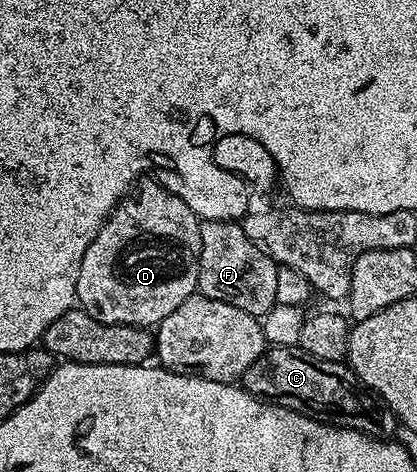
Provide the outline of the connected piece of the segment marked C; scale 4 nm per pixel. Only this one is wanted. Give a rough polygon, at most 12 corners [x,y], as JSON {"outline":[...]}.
{"outline":[[270,345],[239,382],[262,402],[392,439],[396,414],[344,361]]}

